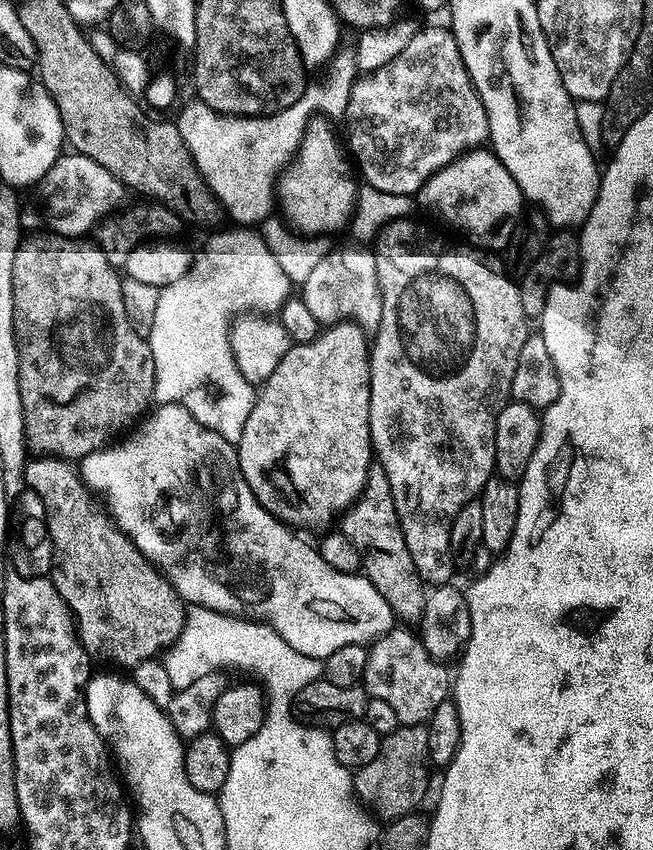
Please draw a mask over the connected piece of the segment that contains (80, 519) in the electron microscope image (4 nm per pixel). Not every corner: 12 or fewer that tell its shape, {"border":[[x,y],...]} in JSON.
{"border":[[27,461],[50,575],[93,661],[131,670],[186,601],[75,463]]}

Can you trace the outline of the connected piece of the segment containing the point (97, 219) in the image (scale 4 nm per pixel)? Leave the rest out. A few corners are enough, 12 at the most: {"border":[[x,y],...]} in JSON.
{"border":[[94,158],[50,166],[48,220],[80,238],[121,207],[124,185]]}

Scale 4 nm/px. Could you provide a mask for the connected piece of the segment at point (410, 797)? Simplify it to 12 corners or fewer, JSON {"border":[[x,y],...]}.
{"border":[[401,726],[355,769],[354,792],[389,822],[428,788],[427,727]]}

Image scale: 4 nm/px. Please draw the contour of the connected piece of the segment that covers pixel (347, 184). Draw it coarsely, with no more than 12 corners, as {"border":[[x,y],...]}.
{"border":[[322,116],[277,185],[297,231],[345,227],[358,184]]}

